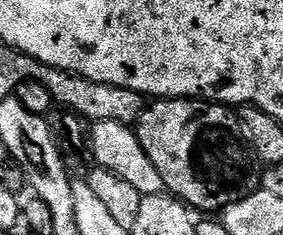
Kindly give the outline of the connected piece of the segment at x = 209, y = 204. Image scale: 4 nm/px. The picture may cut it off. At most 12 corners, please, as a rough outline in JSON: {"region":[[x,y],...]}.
{"region":[[156,98],[134,131],[165,189],[216,214],[261,191],[240,117]]}

